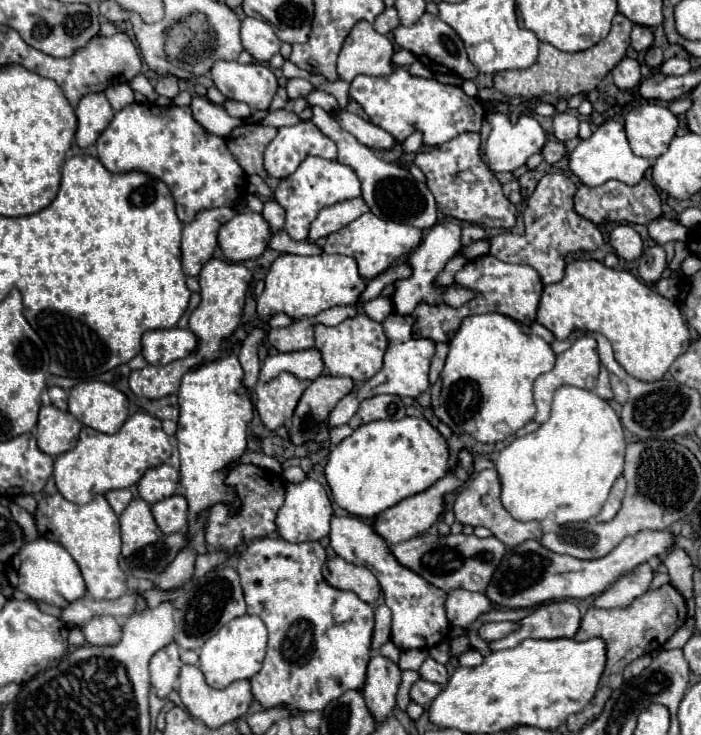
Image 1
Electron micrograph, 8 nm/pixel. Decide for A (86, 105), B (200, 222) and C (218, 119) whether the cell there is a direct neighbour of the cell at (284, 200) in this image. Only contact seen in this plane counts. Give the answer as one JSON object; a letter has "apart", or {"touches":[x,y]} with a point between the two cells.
{"A":"apart","B":"apart","C":"apart"}

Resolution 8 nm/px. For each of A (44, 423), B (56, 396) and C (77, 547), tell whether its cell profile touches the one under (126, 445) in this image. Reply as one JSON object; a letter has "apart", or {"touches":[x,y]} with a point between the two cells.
{"A":{"touches":[73,446]},"B":"apart","C":{"touches":[78,503]}}

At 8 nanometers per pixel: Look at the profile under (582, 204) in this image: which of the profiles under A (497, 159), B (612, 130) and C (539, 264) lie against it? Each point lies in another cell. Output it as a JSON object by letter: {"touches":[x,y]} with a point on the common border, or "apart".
{"A":"apart","B":{"touches":[591,186]},"C":{"touches":[578,213]}}

